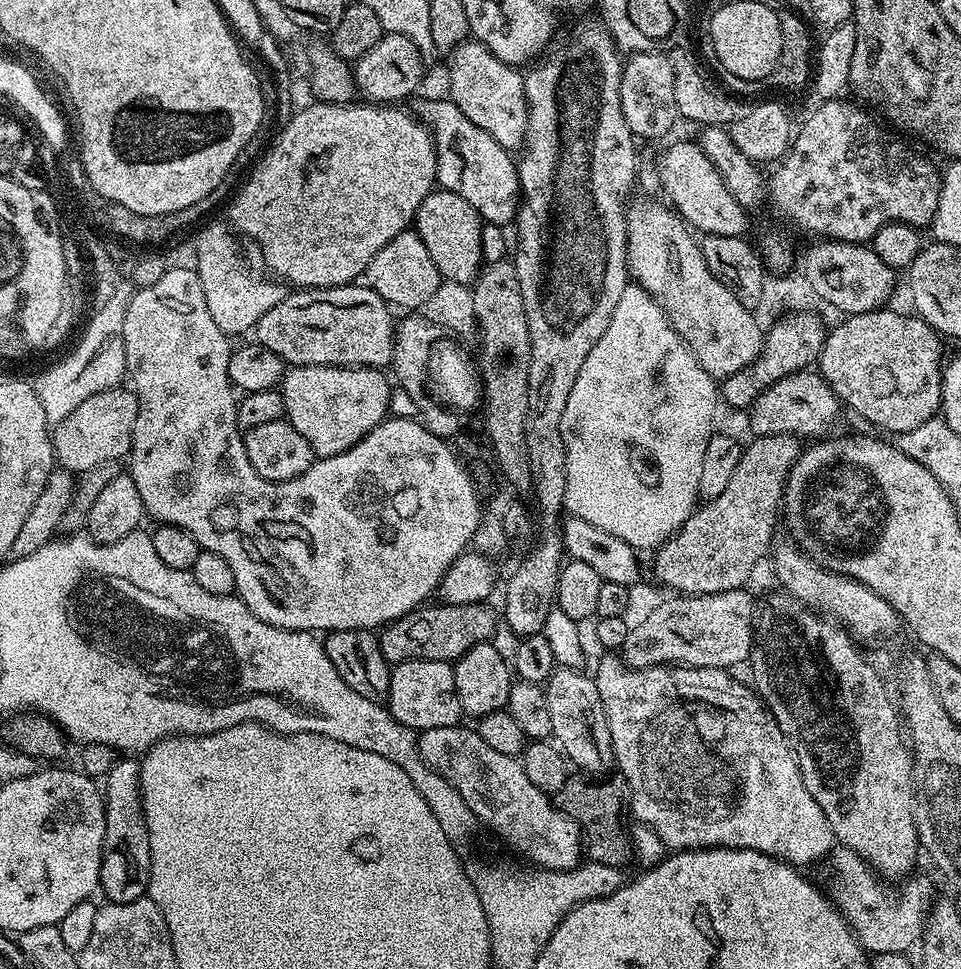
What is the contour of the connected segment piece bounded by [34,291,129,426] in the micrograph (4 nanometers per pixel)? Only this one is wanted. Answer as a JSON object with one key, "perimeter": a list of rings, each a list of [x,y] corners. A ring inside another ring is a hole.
{"perimeter":[[[127,291],[112,299],[112,304],[100,304],[92,313],[92,321],[84,328],[76,349],[65,360],[52,364],[37,380],[34,387],[42,402],[42,410],[46,410],[49,425],[61,424],[86,398],[98,394],[107,388],[117,387],[125,379],[124,339],[122,338],[122,322],[126,318],[126,306],[129,293]]]}

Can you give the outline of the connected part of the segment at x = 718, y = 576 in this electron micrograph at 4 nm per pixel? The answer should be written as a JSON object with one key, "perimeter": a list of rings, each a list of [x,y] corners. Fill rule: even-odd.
{"perimeter":[[[770,434],[749,439],[749,444],[743,445],[738,467],[734,470],[726,490],[718,494],[718,498],[703,501],[693,511],[688,520],[672,535],[655,549],[656,565],[652,572],[656,580],[666,587],[672,588],[673,593],[701,596],[702,594],[718,594],[726,590],[744,588],[747,580],[751,578],[752,571],[760,559],[769,555],[773,547],[772,535],[778,528],[778,513],[782,508],[784,499],[784,484],[788,480],[788,471],[792,469],[794,451],[792,444],[794,437],[790,434]]]}

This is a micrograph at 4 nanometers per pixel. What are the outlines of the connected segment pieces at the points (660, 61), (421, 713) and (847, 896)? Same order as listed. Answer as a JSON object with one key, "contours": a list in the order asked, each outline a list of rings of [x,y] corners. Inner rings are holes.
{"contours":[[[[631,53],[623,61],[620,97],[622,118],[626,118],[626,126],[630,126],[633,136],[641,141],[660,140],[675,124],[678,124],[678,113],[674,102],[674,66],[665,53]]],[[[411,660],[392,668],[386,707],[402,726],[417,733],[438,730],[438,726],[457,726],[462,713],[458,690],[454,686],[454,667],[446,660]]],[[[843,846],[833,847],[826,864],[832,867],[832,885],[826,888],[827,895],[844,921],[851,926],[865,952],[907,953],[919,945],[924,934],[924,922],[934,903],[932,884],[926,877],[913,875],[899,885],[900,892],[895,892],[892,889],[895,887],[885,886],[881,877],[861,856]]]]}

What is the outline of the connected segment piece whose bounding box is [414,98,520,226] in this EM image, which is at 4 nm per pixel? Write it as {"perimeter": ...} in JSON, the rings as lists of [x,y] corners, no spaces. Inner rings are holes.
{"perimeter":[[[449,98],[420,100],[414,107],[414,115],[432,133],[432,141],[436,147],[437,185],[445,192],[458,194],[458,198],[466,198],[466,202],[470,202],[470,206],[474,206],[474,210],[479,212],[481,221],[501,226],[511,225],[515,221],[520,202],[520,177],[513,153],[499,145],[486,130],[470,122]]]}

